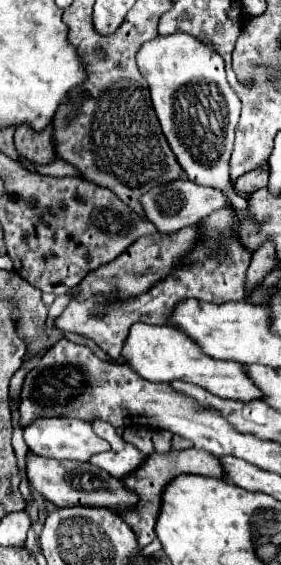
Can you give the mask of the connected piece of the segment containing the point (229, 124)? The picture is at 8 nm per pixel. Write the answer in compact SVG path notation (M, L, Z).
M176 32L142 44L136 60L140 74L150 84L152 104L162 132L166 134L166 140L188 180L226 190L228 202L236 210L247 213L247 201L230 190L228 160L234 146L234 128L240 116L240 98L226 80L222 56L198 38Z

